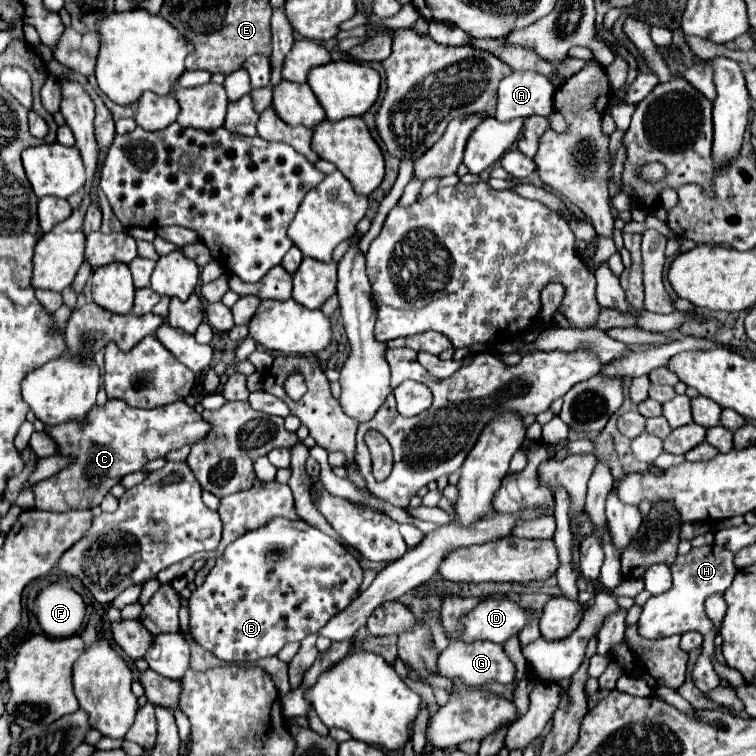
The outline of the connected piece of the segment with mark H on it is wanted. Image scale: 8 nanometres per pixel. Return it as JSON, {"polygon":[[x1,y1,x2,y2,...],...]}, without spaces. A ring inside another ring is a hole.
{"polygon":[[717,544,711,546,701,546,701,548,691,548,687,556,677,556,677,560,671,564,671,574,673,574,673,588,665,594,651,596,647,604,643,606,641,618,639,618,639,636,643,638,665,638,673,634,683,634,689,630,697,630,703,634,701,654,692,671,692,679,702,693,709,692,720,684,720,678,716,674,712,660,715,656,716,647,714,644,715,630,711,620,705,616,705,598,711,594,723,594,733,578,735,578,735,564,733,564,733,554]]}

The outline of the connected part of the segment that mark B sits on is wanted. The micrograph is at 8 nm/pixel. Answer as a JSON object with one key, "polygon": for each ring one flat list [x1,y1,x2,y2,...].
{"polygon":[[275,518,271,520,267,526,263,528,257,528,257,530,251,530,247,532,243,538,235,540,231,546,227,546,227,550,223,552,223,556,217,558,213,570,207,574,203,586,195,588,191,598,189,598,189,614,191,614,191,632,197,640,199,646,211,650,215,656,219,656,221,660,257,660,257,658,263,658,263,656,273,656,277,654,287,642,301,642,305,636,309,634,317,633,323,625,326,624,335,616,339,614,341,610,345,610,357,596,359,596,359,590,361,590,361,582,363,582,363,570,359,566,359,562,333,538,329,538,327,534,319,532,317,528,313,528,311,524,299,520,299,522,291,522,291,520,285,520,285,518]]}

